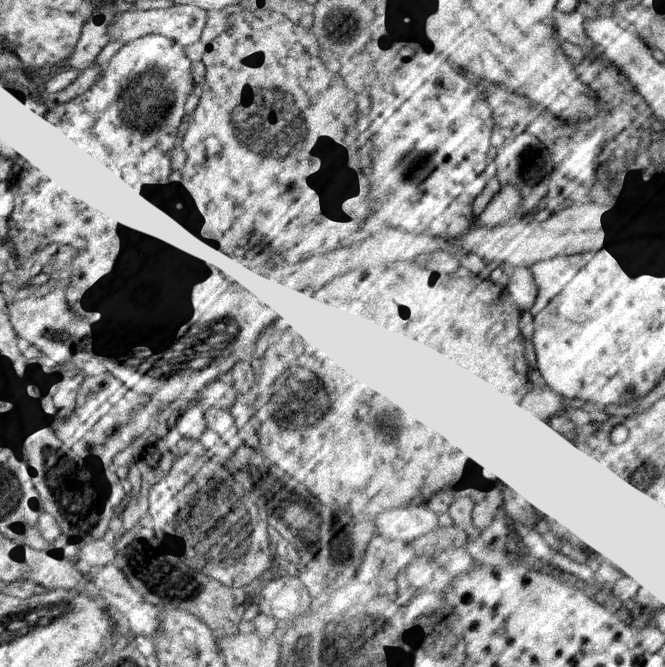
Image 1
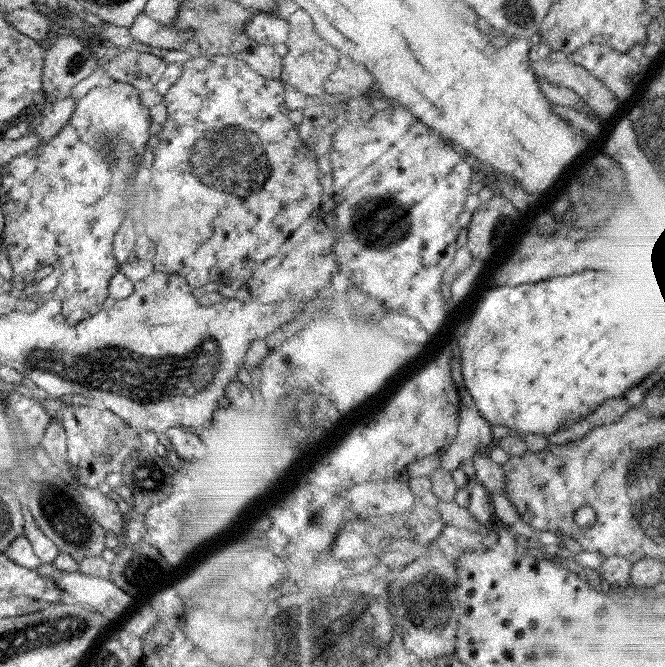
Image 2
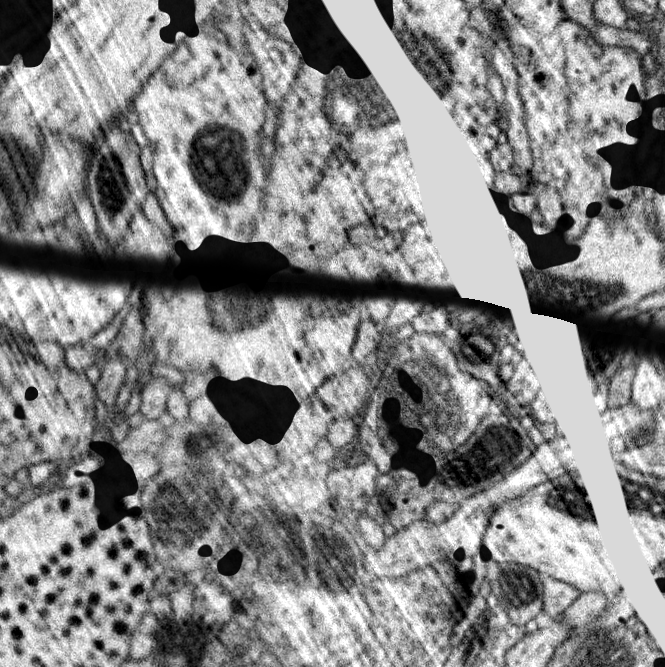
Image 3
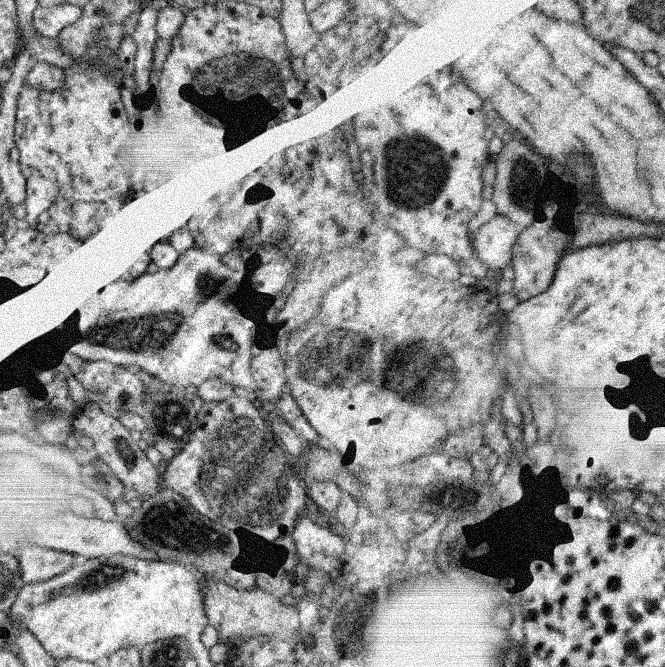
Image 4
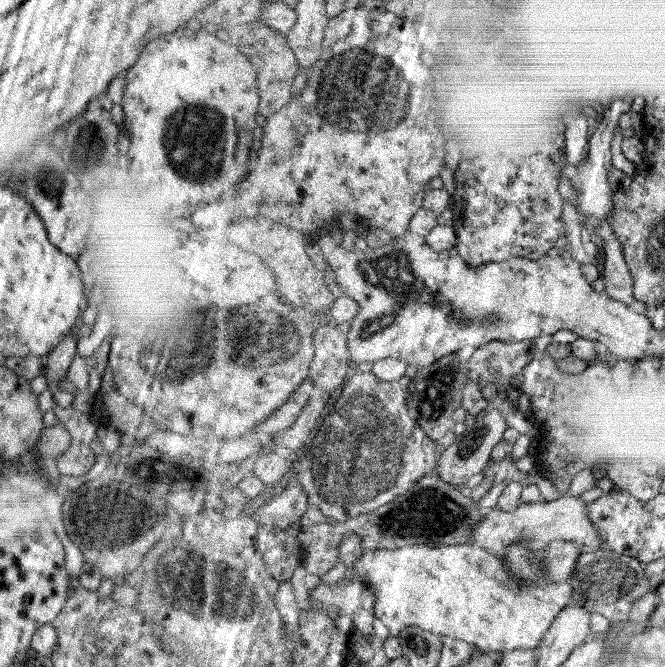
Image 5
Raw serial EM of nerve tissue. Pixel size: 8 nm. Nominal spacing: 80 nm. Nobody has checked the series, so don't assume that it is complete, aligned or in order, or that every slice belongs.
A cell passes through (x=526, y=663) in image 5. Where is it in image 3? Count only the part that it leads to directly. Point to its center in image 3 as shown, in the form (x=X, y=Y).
(x=589, y=606)

